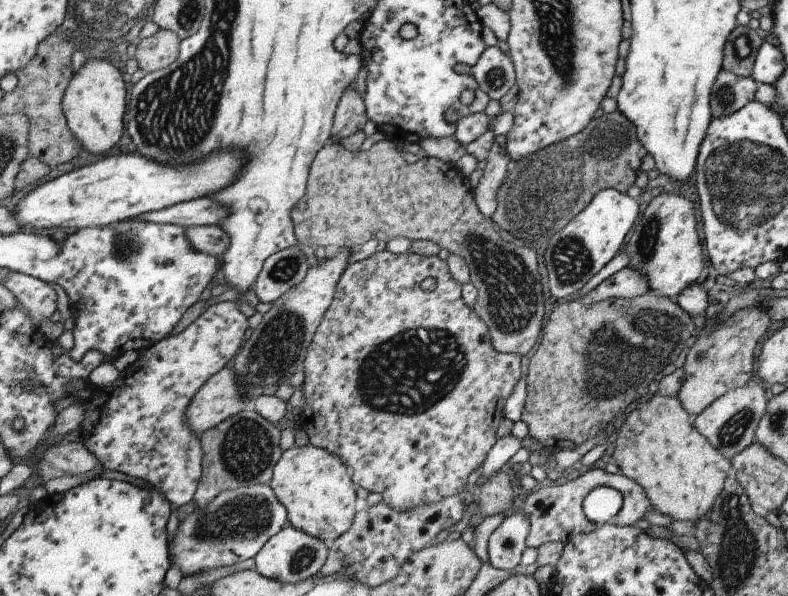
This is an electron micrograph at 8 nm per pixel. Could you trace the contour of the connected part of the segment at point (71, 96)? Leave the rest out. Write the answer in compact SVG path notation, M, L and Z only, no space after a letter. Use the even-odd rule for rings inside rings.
M85 57L83 65L70 76L63 93L62 111L83 151L101 154L119 140L125 112L124 78L109 61L95 57Z

